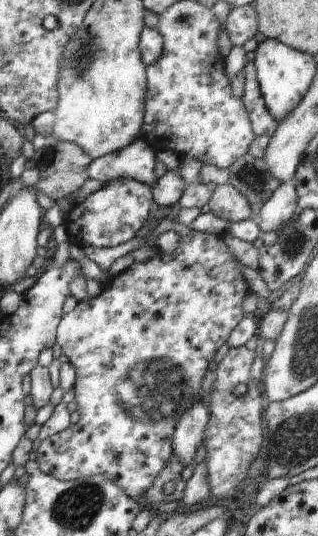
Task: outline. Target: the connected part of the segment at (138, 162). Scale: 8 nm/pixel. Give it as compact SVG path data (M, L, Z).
M138 139L119 152L93 159L88 178L104 183L117 179L135 179L150 186L155 182L154 168L155 150Z

